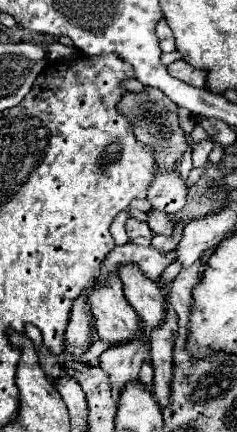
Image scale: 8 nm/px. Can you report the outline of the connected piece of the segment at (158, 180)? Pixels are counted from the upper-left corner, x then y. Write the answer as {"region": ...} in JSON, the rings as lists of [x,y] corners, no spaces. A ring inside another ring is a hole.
{"region":[[[161,172],[155,176],[147,190],[147,200],[151,208],[163,210],[165,214],[175,214],[185,206],[187,188],[179,172]]]}

